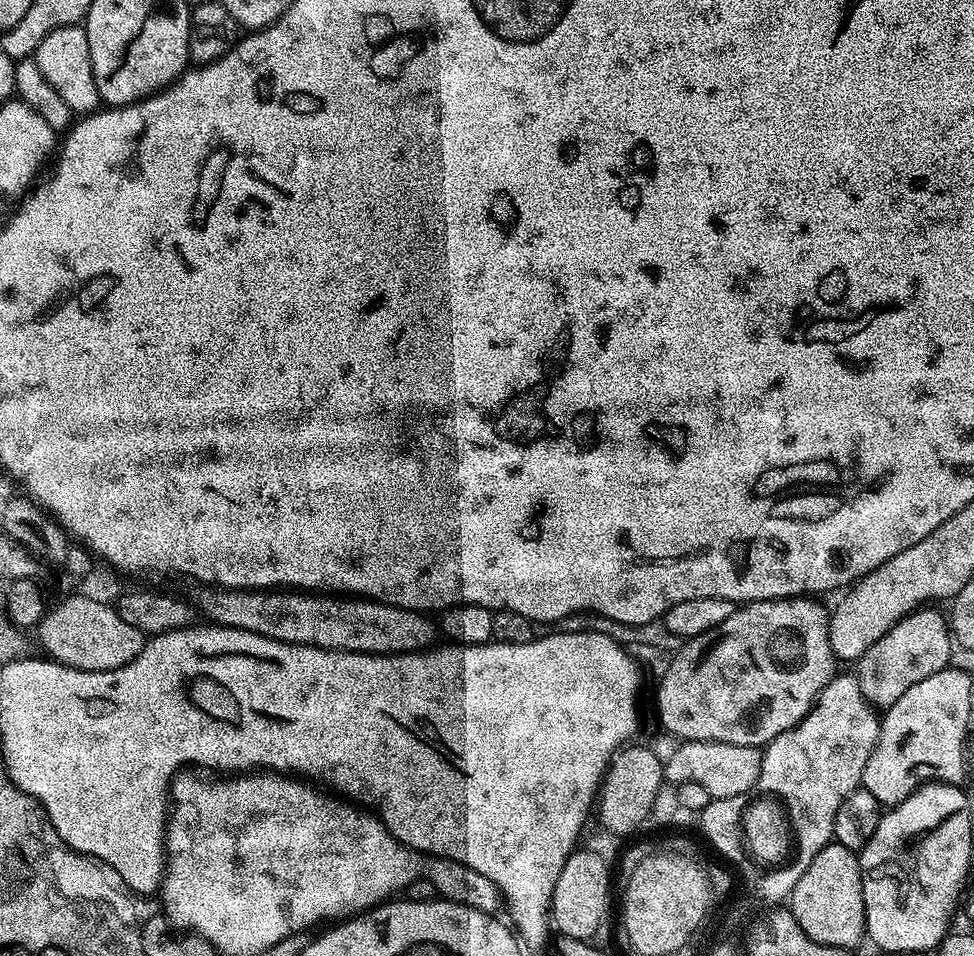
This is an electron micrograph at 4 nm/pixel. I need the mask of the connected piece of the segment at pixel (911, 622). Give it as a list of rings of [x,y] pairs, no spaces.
[[[921,606],[903,616],[896,625],[858,661],[858,679],[860,688],[877,709],[887,710],[910,686],[930,678],[930,674],[938,674],[938,670],[949,667],[954,656],[954,641],[949,621],[939,612],[936,606]]]

